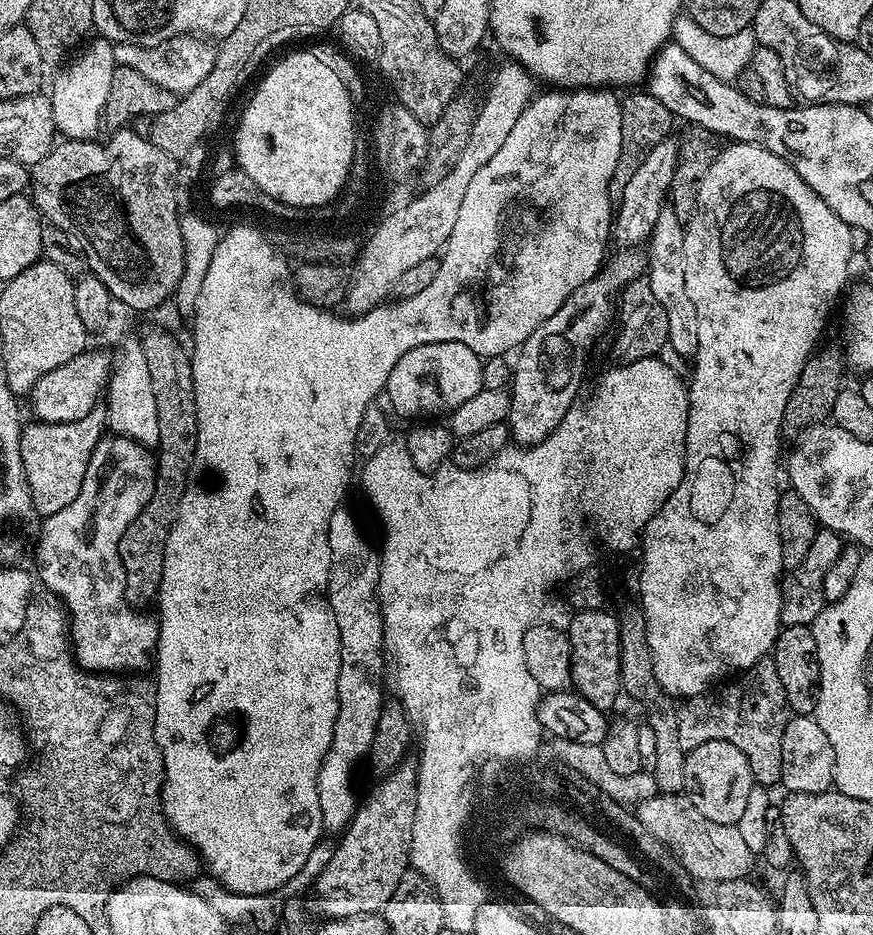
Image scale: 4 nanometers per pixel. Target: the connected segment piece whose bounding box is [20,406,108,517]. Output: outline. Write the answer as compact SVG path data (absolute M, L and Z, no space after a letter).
M97 406L86 414L86 418L78 418L78 422L43 425L44 440L21 439L22 466L26 472L30 498L41 517L66 510L66 506L78 498L82 490L82 478L86 478L86 466L90 466L90 454L100 437L105 435L107 422L107 411Z

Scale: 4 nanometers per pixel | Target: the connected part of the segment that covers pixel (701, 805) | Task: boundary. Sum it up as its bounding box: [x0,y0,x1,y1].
[684,742,753,825]

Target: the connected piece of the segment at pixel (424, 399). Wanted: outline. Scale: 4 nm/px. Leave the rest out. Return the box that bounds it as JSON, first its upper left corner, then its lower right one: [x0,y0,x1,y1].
[386,342,483,418]

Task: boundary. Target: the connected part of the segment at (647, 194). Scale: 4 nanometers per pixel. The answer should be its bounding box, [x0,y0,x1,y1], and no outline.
[612,138,680,250]

